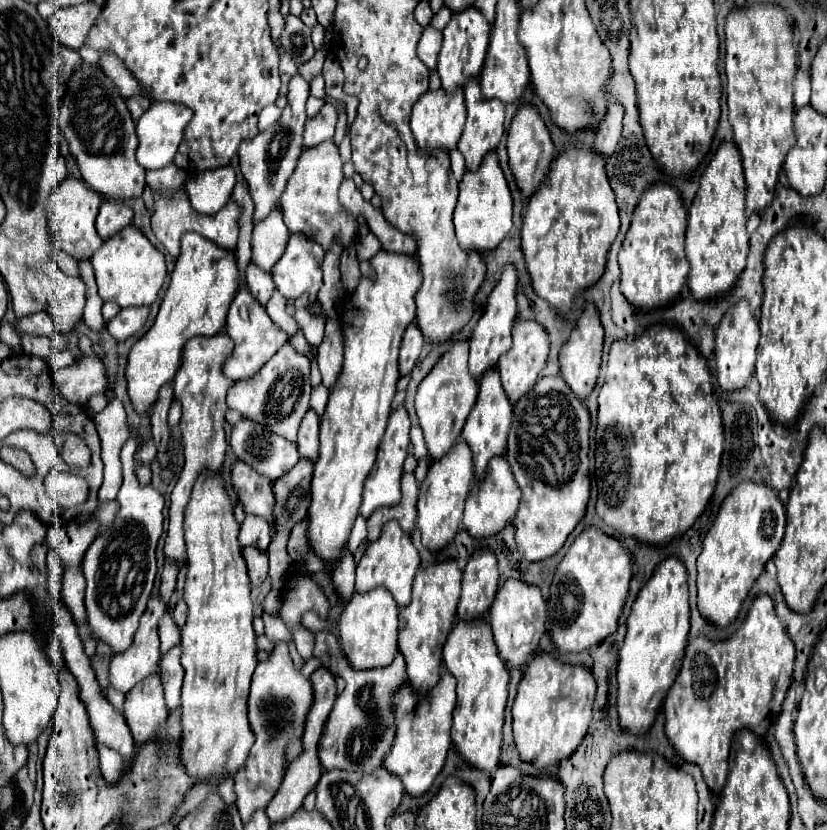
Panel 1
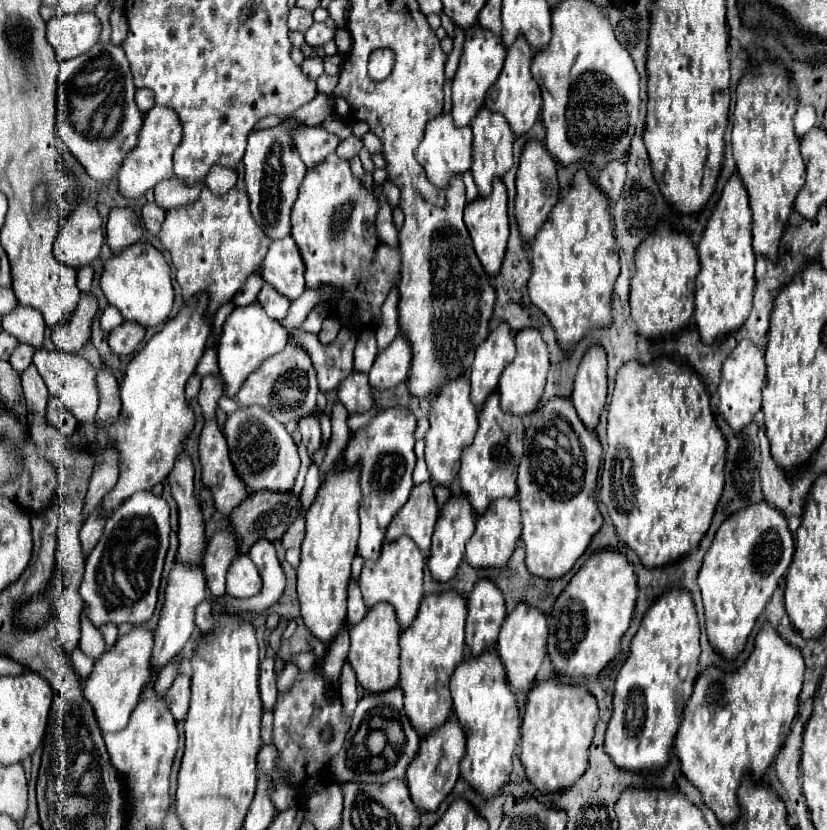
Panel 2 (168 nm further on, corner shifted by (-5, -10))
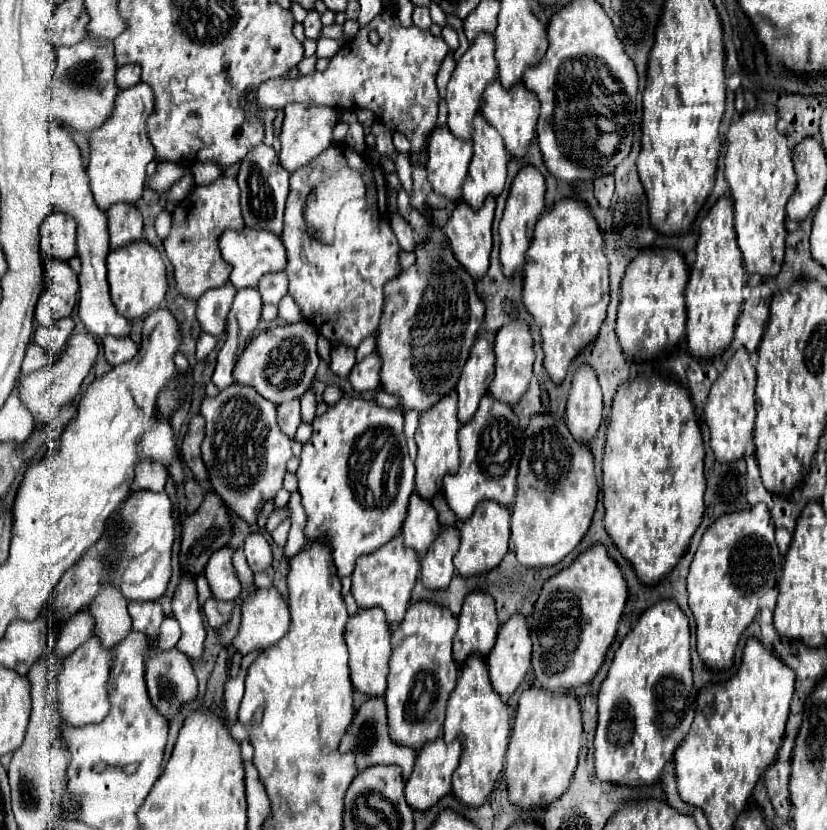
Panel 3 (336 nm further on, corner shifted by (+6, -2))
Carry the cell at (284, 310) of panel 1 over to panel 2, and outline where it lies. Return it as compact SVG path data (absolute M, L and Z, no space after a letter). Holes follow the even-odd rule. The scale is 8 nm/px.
M295 329L293 335L299 341L299 345L303 345L313 359L321 393L329 393L329 391L337 389L339 383L349 373L353 373L353 349L355 349L357 337L349 329L339 333L335 343L331 343L329 347L321 345L317 335L303 333L301 329Z

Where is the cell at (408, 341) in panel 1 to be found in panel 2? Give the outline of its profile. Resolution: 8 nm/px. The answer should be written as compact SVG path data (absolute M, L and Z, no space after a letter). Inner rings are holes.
M399 333L393 339L393 343L381 355L377 355L369 371L369 385L377 391L393 389L407 379L409 365L411 365L411 347L407 339Z

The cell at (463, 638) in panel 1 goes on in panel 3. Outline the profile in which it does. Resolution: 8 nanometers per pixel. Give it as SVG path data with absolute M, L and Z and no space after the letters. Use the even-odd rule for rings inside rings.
M472 655L464 661L460 669L456 689L450 693L446 705L444 721L444 739L448 743L458 739L462 745L460 765L458 771L454 771L452 775L452 791L464 805L478 807L488 799L496 779L504 769L508 737L510 737L508 707L502 703L500 695L490 687L490 677L484 659Z

